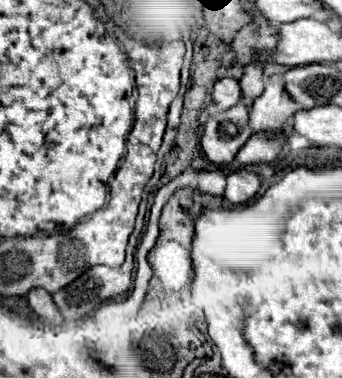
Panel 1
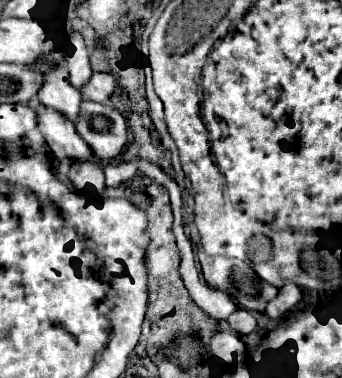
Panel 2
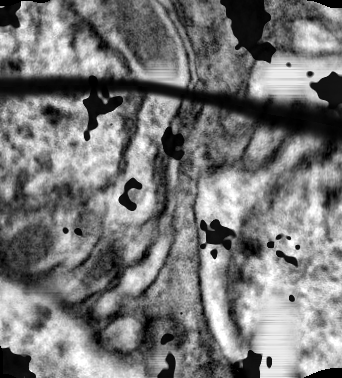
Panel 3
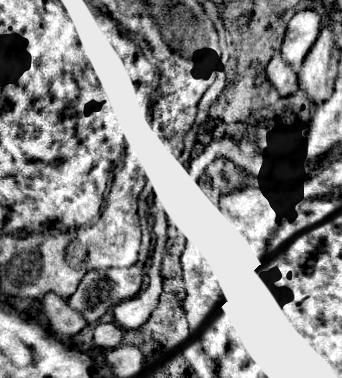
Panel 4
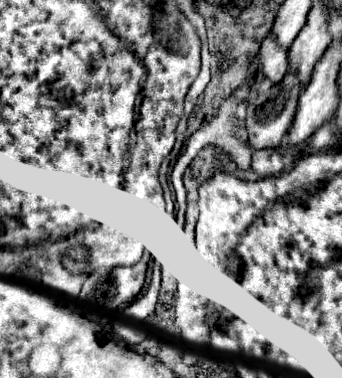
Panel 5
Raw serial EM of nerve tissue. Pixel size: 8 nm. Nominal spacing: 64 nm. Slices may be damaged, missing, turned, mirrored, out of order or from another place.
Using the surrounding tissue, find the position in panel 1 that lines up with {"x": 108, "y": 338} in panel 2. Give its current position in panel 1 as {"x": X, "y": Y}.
{"x": 240, "y": 336}

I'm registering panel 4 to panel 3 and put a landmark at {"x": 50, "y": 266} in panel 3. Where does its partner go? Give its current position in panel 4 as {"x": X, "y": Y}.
{"x": 36, "y": 297}

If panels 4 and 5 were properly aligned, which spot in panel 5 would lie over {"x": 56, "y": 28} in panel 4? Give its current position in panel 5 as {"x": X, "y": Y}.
{"x": 62, "y": 18}

